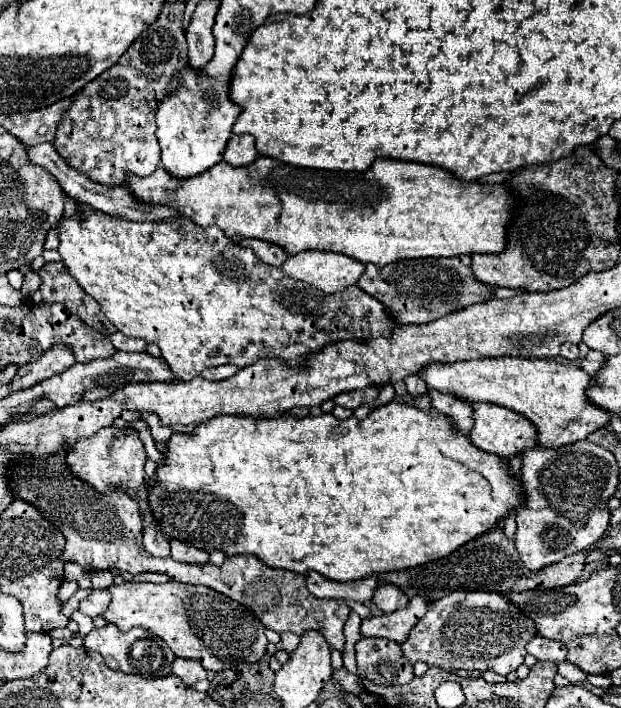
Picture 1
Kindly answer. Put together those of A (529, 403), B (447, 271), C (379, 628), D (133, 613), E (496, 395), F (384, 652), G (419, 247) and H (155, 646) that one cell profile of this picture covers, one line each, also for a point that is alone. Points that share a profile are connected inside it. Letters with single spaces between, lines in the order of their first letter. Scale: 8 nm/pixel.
A E
B
C
D
F
G
H

